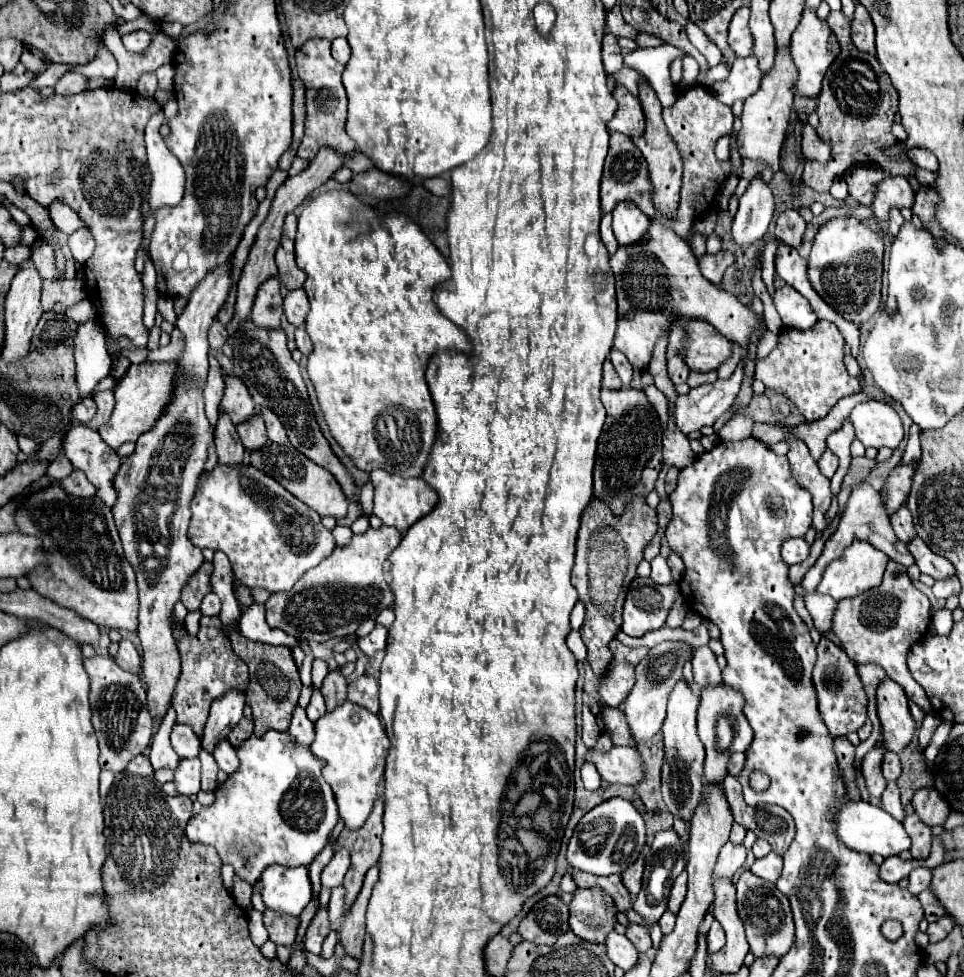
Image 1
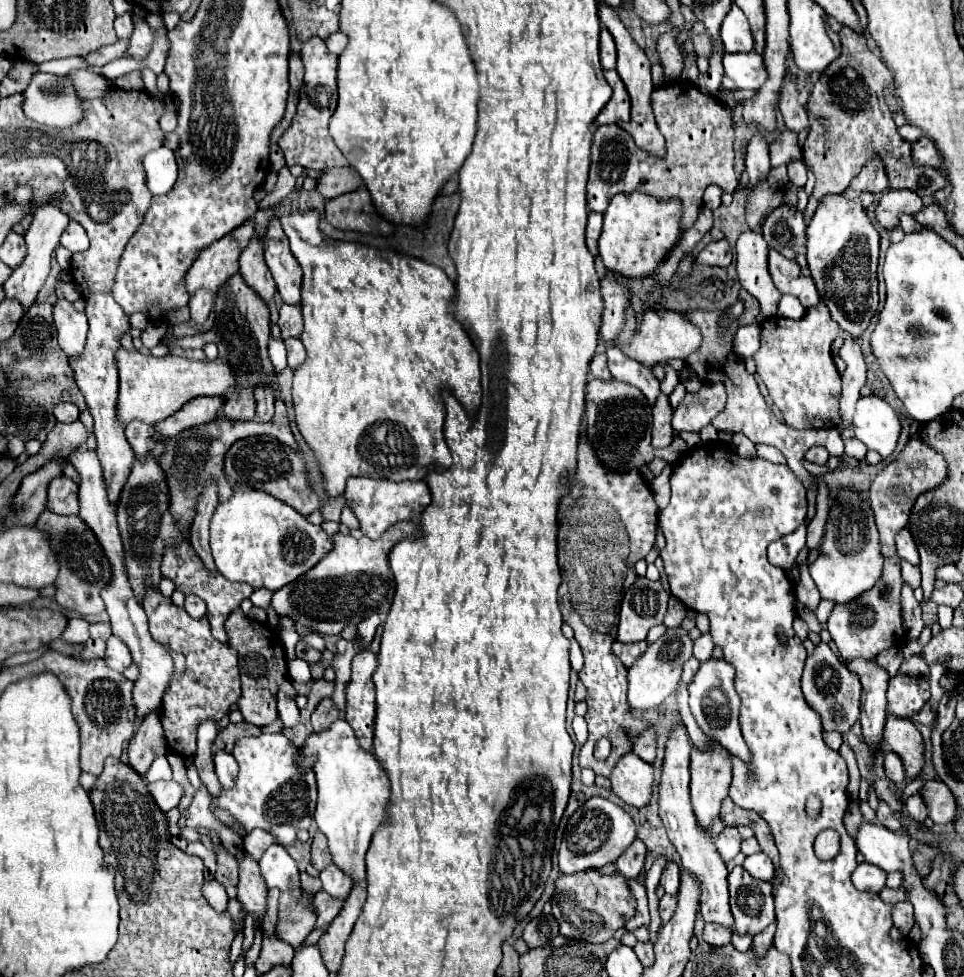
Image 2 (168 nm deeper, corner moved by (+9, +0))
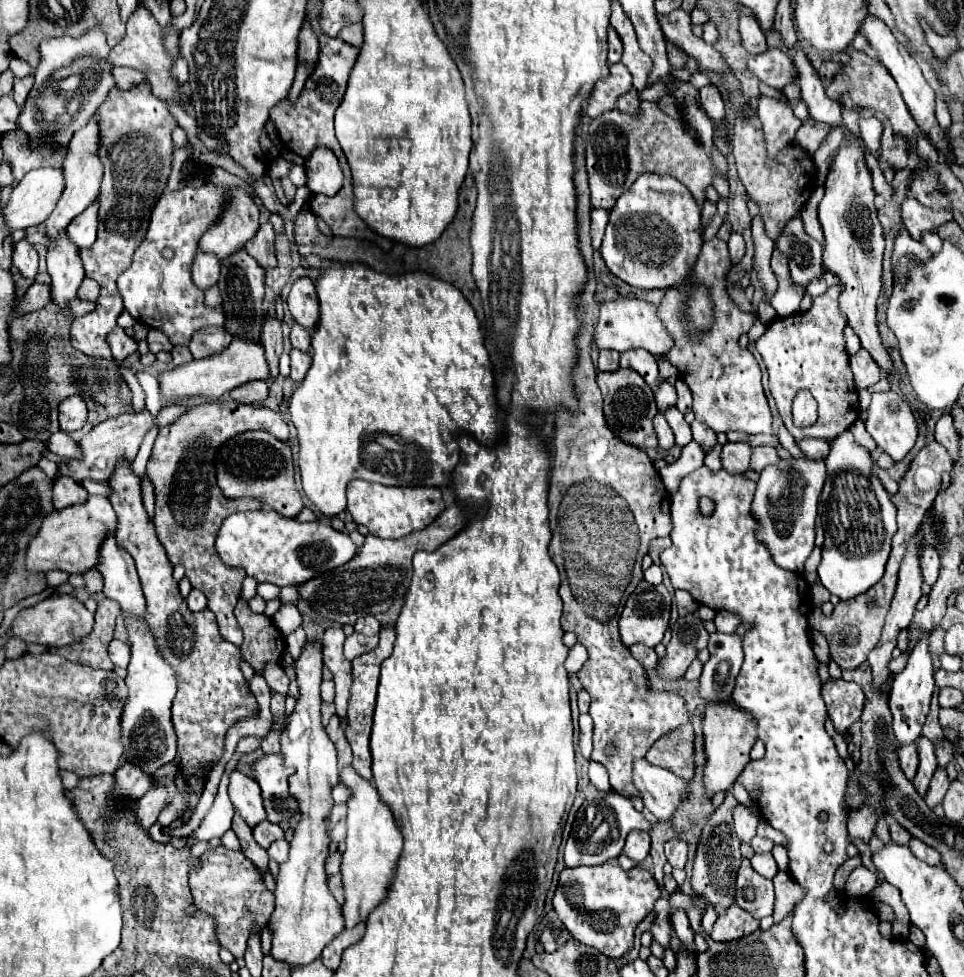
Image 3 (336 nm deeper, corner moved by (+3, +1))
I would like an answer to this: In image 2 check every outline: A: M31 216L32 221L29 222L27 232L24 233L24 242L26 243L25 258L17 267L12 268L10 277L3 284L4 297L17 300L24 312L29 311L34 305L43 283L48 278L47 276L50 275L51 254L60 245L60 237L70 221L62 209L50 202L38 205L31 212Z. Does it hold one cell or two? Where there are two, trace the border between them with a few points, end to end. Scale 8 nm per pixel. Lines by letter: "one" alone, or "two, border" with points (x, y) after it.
A: one

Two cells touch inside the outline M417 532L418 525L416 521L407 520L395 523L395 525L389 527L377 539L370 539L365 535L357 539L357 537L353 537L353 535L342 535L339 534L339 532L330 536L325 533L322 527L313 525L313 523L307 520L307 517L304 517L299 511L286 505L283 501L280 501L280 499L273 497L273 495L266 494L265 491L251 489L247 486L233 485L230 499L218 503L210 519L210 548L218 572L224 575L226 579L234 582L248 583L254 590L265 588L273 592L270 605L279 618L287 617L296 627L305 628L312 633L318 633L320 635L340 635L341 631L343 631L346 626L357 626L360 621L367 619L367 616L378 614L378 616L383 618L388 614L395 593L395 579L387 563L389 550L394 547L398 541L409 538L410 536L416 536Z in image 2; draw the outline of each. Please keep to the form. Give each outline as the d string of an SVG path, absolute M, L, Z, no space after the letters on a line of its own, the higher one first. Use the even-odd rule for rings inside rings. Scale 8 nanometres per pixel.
M233 485L230 499L218 503L210 519L210 548L218 572L229 581L248 583L254 590L265 588L275 592L281 589L312 569L331 546L332 536L322 527L313 525L307 517L273 495L247 486Z
M407 520L395 523L377 539L370 539L365 535L357 539L357 537L350 534L335 533L335 535L332 535L330 551L312 569L300 575L295 581L273 592L271 607L279 618L287 617L296 627L305 628L309 632L320 635L340 635L346 626L357 626L360 621L373 614L378 614L382 618L385 617L391 607L395 593L395 579L387 563L389 550L398 541L410 536L416 536L417 532L418 525L416 521Z

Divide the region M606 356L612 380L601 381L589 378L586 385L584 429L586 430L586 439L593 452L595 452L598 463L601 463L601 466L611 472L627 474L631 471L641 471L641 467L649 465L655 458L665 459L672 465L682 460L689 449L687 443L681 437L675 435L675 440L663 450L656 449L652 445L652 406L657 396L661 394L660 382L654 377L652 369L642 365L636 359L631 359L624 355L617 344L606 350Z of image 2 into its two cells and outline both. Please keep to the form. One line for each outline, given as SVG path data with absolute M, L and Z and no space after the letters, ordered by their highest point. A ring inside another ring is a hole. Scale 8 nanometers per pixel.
M617 344L606 350L606 356L612 380L639 389L653 406L661 392L660 382L654 377L652 369L624 355Z
M589 378L584 420L586 439L598 463L614 473L641 471L641 467L649 465L655 458L665 459L674 465L689 451L687 443L677 435L671 445L663 450L652 445L652 405L639 389L627 386L627 383Z

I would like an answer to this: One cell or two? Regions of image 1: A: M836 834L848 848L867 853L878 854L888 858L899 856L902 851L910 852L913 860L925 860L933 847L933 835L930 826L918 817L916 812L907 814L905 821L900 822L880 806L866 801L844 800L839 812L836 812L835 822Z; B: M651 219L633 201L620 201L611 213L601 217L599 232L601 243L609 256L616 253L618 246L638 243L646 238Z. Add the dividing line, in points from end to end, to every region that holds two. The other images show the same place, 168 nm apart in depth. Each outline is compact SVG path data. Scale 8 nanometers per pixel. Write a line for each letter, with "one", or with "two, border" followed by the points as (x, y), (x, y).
A: two, border (903, 822), (902, 826), (911, 841), (909, 849)
B: two, border (611, 213), (612, 231), (619, 245)

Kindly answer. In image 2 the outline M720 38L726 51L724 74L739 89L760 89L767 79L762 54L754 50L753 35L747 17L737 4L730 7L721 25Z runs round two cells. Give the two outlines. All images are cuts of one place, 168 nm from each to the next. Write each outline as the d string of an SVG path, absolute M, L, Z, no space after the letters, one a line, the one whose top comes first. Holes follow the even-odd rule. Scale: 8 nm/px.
M737 4L730 7L721 25L720 38L727 53L754 51L754 40L747 17Z
M751 51L747 53L725 53L724 74L739 89L760 89L767 79L762 54Z

